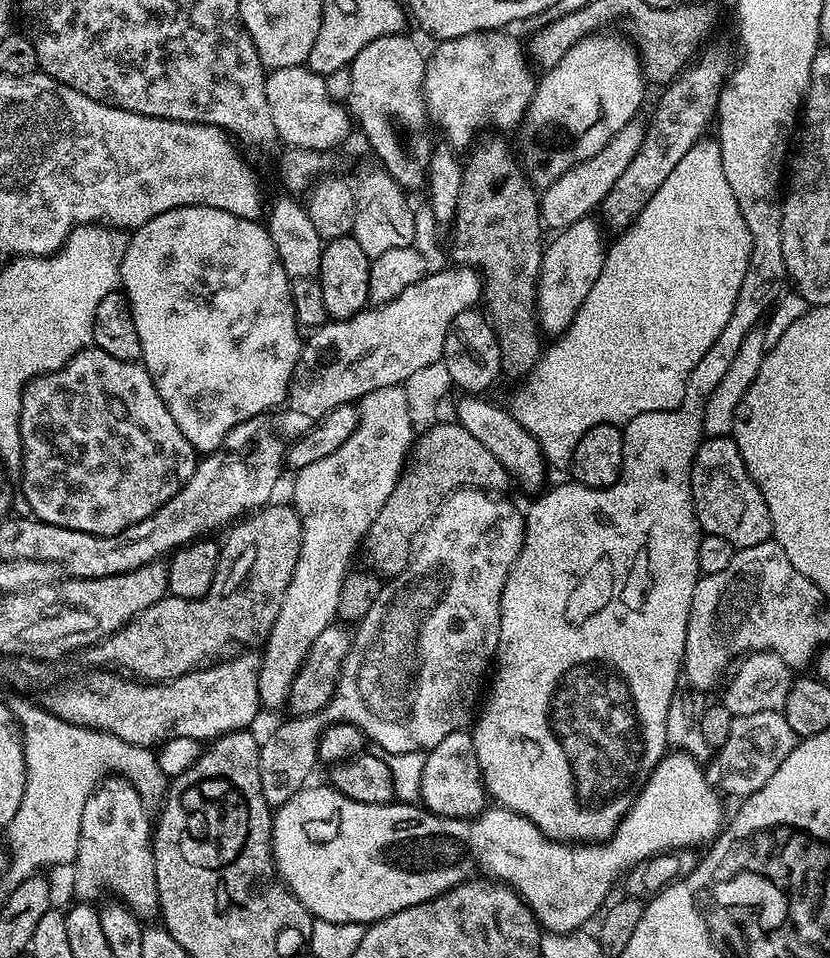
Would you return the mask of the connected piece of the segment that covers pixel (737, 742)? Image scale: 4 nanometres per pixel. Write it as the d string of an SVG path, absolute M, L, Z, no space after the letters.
M763 711L733 717L730 735L719 749L716 760L721 791L739 798L752 796L774 776L774 771L778 770L797 743L798 737L790 728L783 711Z

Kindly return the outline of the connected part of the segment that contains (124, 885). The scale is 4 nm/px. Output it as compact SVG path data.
M108 778L97 787L92 797L86 802L82 810L82 826L80 827L80 841L74 861L75 895L84 902L96 902L103 892L113 892L115 899L124 907L129 908L137 918L144 916L155 917L160 911L158 898L158 878L156 877L156 863L152 853L153 825L148 824L149 809L142 802L142 798L134 790L134 786L123 778Z

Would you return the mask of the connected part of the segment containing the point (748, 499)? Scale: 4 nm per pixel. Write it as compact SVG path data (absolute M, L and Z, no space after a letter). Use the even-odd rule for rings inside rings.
M724 436L705 439L692 460L692 501L696 507L696 521L707 535L726 538L733 549L758 546L771 537L770 510L754 478L750 478L735 440Z

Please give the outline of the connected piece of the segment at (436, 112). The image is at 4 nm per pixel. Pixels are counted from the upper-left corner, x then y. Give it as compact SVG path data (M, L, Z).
M489 30L486 32L471 32L458 38L439 41L433 50L432 56L427 57L424 65L424 104L425 113L445 132L447 143L453 149L464 148L477 139L476 131L487 124L496 128L519 129L528 115L528 107L536 93L538 83L537 73L532 73L533 65L530 63L529 53L520 45L516 36L511 36L508 30Z

